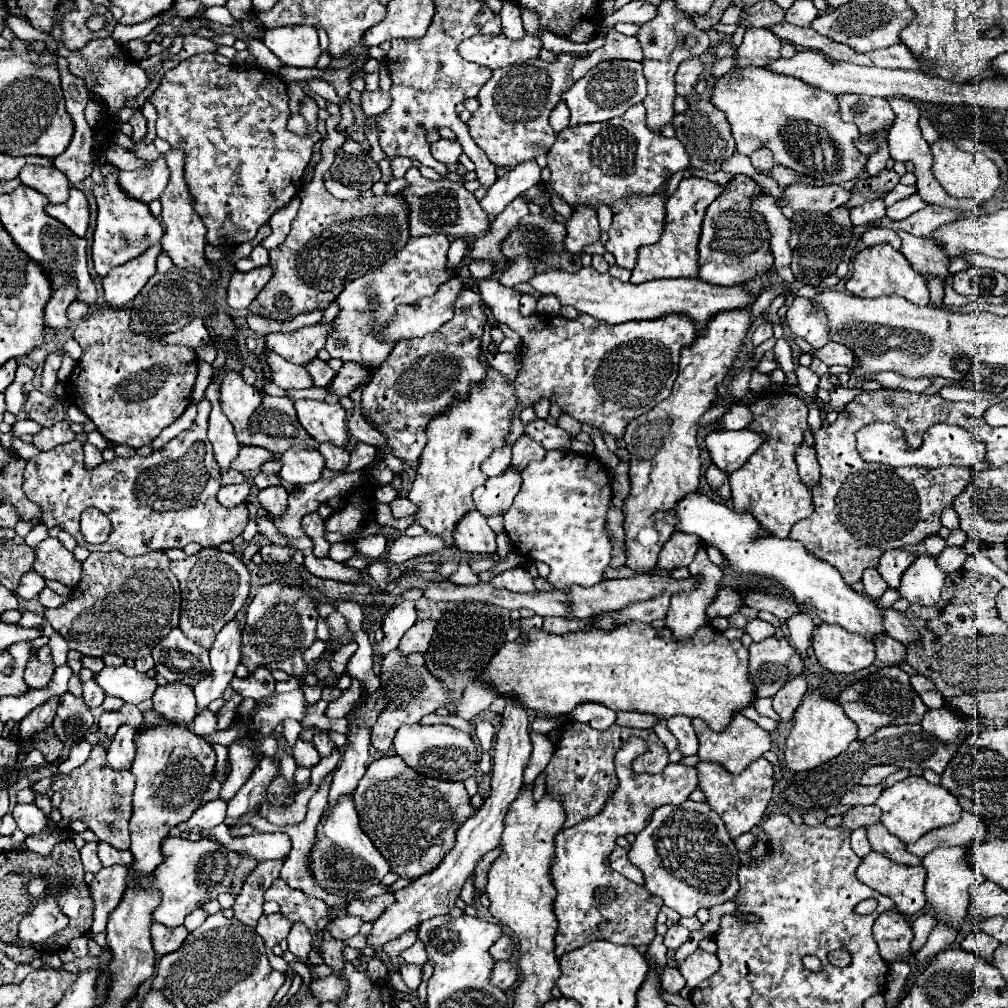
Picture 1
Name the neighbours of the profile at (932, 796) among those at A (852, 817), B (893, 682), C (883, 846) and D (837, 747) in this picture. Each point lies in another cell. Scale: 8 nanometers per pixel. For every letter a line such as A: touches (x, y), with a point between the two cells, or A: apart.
A: touches (879, 811)
B: apart
C: touches (892, 833)
D: apart

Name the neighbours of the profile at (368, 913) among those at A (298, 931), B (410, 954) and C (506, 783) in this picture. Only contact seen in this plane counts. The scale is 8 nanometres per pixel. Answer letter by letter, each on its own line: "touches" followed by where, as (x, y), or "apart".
A: apart
B: apart
C: touches (386, 908)

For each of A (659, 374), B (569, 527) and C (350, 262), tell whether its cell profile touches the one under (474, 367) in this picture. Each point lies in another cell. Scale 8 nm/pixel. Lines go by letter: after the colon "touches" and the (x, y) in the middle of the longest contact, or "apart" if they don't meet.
A: touches (480, 296)
B: apart
C: apart

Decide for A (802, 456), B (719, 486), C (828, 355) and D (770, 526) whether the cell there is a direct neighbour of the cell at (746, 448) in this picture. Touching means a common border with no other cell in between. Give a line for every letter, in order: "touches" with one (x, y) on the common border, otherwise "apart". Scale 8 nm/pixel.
A: apart
B: touches (720, 468)
C: apart
D: touches (755, 451)

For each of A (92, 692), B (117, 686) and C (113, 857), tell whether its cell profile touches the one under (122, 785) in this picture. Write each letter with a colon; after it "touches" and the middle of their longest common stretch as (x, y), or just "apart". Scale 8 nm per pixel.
A: apart
B: apart
C: touches (112, 846)

